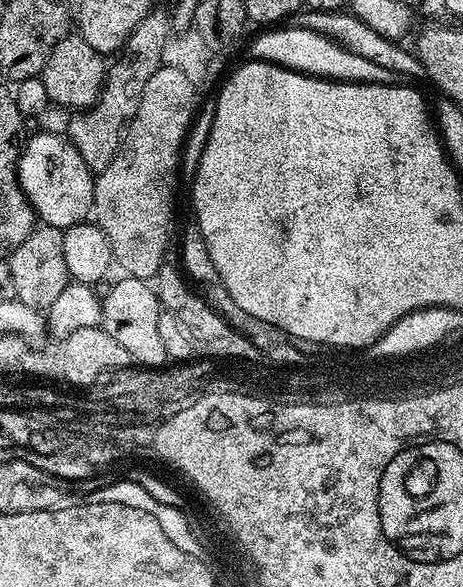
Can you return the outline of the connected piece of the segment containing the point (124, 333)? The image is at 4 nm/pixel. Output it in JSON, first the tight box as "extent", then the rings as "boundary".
{"extent":[101,276,166,368],"boundary":[[[121,276],[106,294],[104,292],[101,306],[101,327],[128,352],[130,359],[138,367],[161,368],[166,365],[163,339],[159,337],[162,307],[156,292],[146,279]]]}

